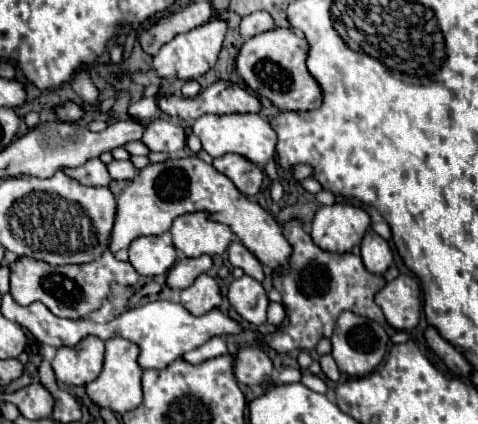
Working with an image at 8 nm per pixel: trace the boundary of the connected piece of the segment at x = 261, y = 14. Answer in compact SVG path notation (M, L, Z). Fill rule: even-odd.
M256 11L256 13L250 13L246 17L242 17L240 21L240 35L242 39L250 39L258 33L264 33L264 31L270 31L274 29L274 19L270 17L270 13L266 11Z

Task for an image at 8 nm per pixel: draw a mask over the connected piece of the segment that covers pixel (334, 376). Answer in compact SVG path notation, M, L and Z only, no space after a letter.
M322 355L322 357L320 357L320 365L322 365L324 375L326 375L330 381L338 381L338 379L340 379L340 371L338 371L338 367L336 367L336 363L334 363L334 359L332 359L330 355Z

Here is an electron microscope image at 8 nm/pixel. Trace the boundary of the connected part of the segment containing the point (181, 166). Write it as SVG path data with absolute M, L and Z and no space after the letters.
M196 155L172 157L162 165L152 163L132 179L132 183L118 197L116 221L108 249L116 253L120 249L126 249L140 235L162 235L170 229L176 217L196 211L206 211L208 219L228 225L262 265L278 273L288 271L292 245L282 235L282 225L276 223L276 219L258 203L252 203L248 197L244 197L228 177L218 173L212 165L200 161Z

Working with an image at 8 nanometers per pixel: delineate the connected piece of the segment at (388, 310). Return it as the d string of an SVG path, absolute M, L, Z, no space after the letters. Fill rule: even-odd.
M398 275L378 295L376 305L382 309L390 327L410 331L420 319L420 285L410 275Z

